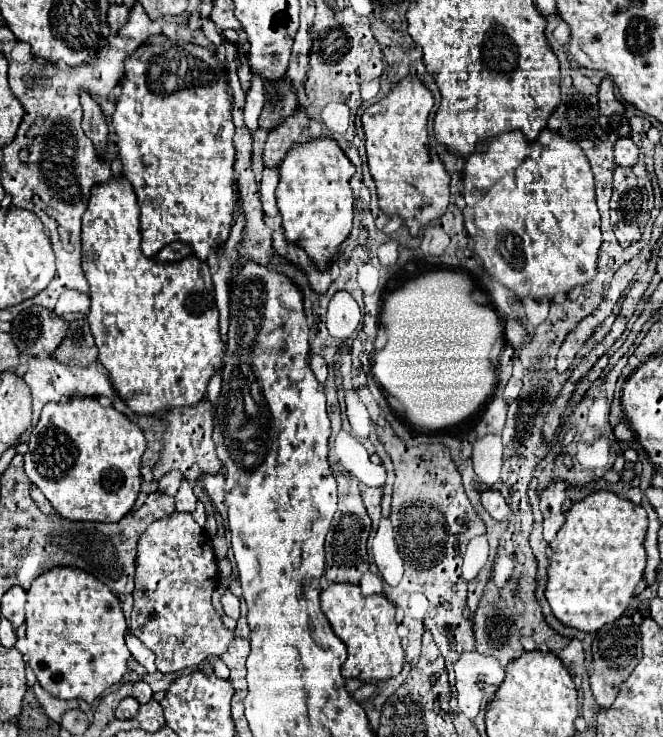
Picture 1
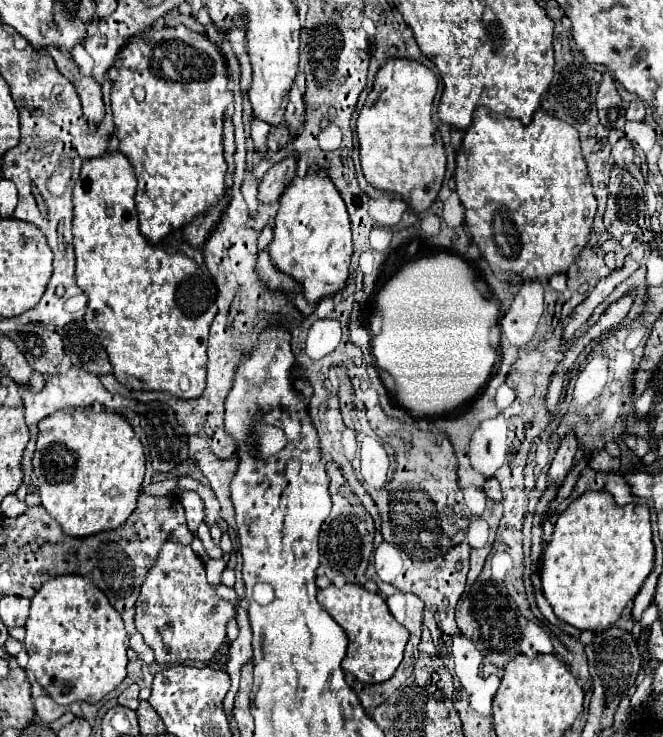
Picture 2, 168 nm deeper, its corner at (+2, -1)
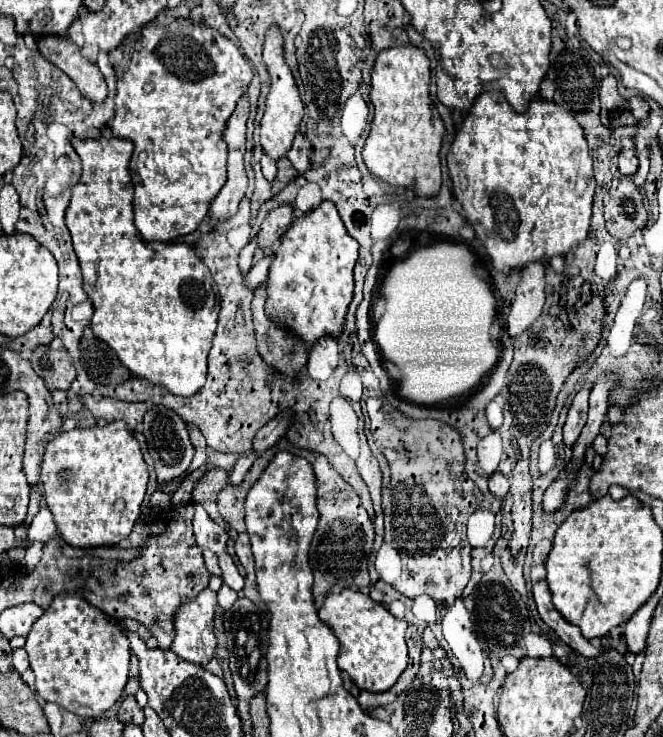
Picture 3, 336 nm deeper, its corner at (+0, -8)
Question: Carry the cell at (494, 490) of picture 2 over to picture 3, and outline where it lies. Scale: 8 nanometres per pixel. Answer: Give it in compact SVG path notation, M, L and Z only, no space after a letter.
M494 471L490 481L488 481L488 489L490 489L492 495L504 497L508 493L508 489L510 489L510 483L508 483L508 479L500 471Z

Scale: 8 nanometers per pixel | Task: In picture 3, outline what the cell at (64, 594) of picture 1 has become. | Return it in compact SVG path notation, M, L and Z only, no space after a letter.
M56 595L46 613L32 625L24 645L36 677L36 693L78 717L100 717L120 697L128 683L128 637L104 613L80 595Z

